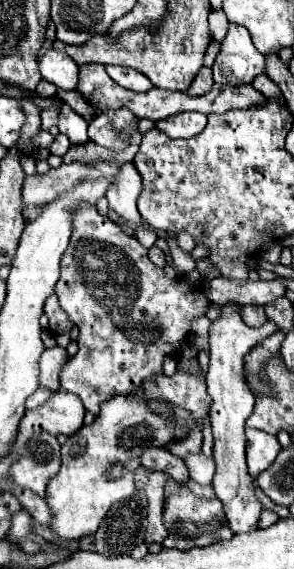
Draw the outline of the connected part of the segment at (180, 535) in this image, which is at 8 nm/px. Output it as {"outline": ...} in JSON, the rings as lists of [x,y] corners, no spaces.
{"outline":[[[175,481],[167,485],[167,505],[165,505],[165,525],[169,529],[167,541],[163,541],[163,547],[175,547],[181,551],[193,549],[193,547],[205,547],[223,539],[231,539],[235,533],[229,527],[229,521],[225,517],[223,503],[219,499],[215,501],[201,501],[199,497],[187,493],[187,489],[179,489]]]}

